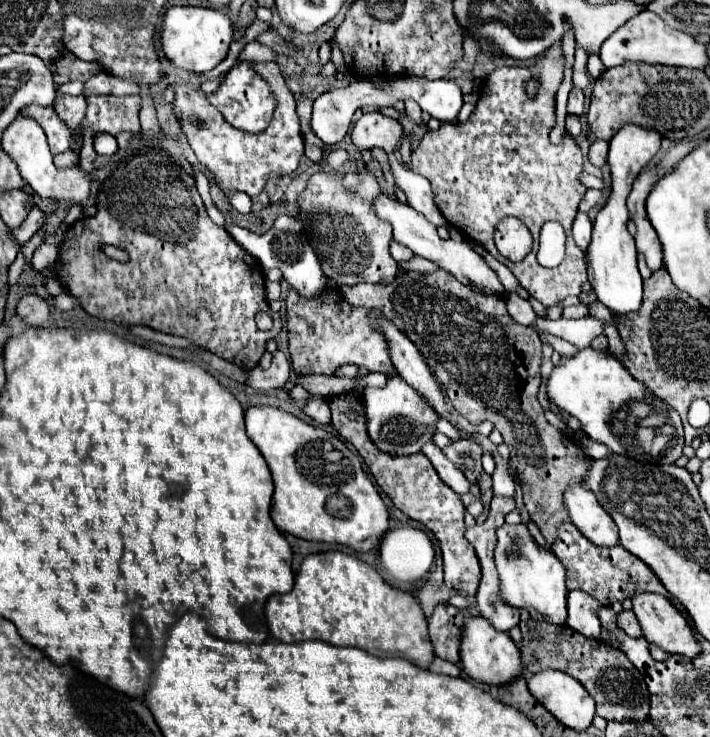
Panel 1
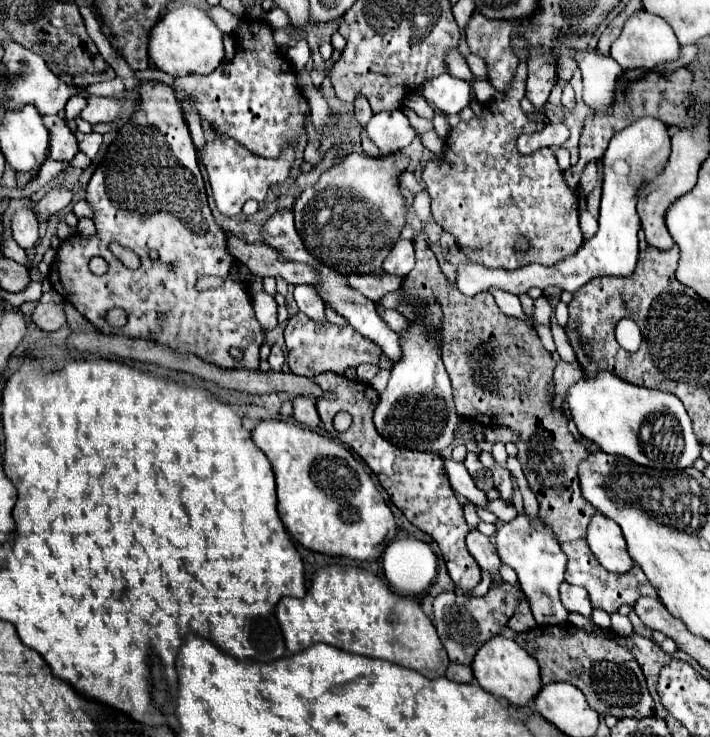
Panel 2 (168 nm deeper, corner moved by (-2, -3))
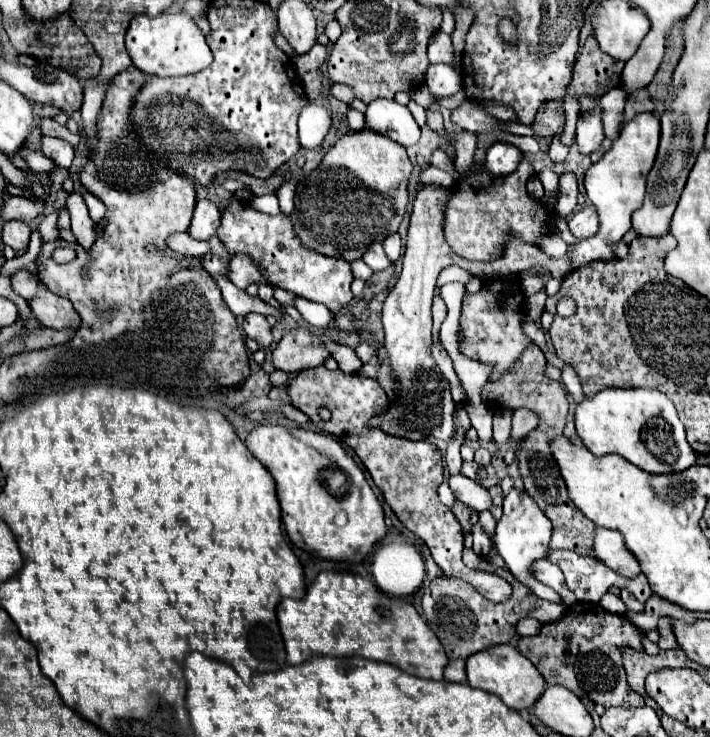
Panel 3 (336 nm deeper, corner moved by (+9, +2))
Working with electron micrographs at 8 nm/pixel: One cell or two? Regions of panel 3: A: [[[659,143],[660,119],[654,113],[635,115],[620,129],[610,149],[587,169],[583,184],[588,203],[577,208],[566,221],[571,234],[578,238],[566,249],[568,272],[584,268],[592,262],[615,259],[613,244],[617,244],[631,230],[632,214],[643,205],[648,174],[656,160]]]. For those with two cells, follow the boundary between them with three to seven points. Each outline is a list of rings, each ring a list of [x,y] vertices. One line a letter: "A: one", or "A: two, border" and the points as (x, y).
A: two, border (587, 203), (596, 211), (597, 228), (593, 235), (578, 239)

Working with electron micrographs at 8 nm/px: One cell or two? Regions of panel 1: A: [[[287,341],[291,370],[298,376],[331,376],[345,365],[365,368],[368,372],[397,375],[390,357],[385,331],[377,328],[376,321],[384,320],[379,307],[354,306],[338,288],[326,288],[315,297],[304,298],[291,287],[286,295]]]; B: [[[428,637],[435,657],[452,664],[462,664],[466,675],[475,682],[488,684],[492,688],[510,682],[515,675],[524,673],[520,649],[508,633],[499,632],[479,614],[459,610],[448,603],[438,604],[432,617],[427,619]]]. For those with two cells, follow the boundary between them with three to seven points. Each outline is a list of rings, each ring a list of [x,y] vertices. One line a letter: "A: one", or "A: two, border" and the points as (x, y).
A: one
B: two, border (466, 611), (462, 619), (458, 646), (459, 661)

